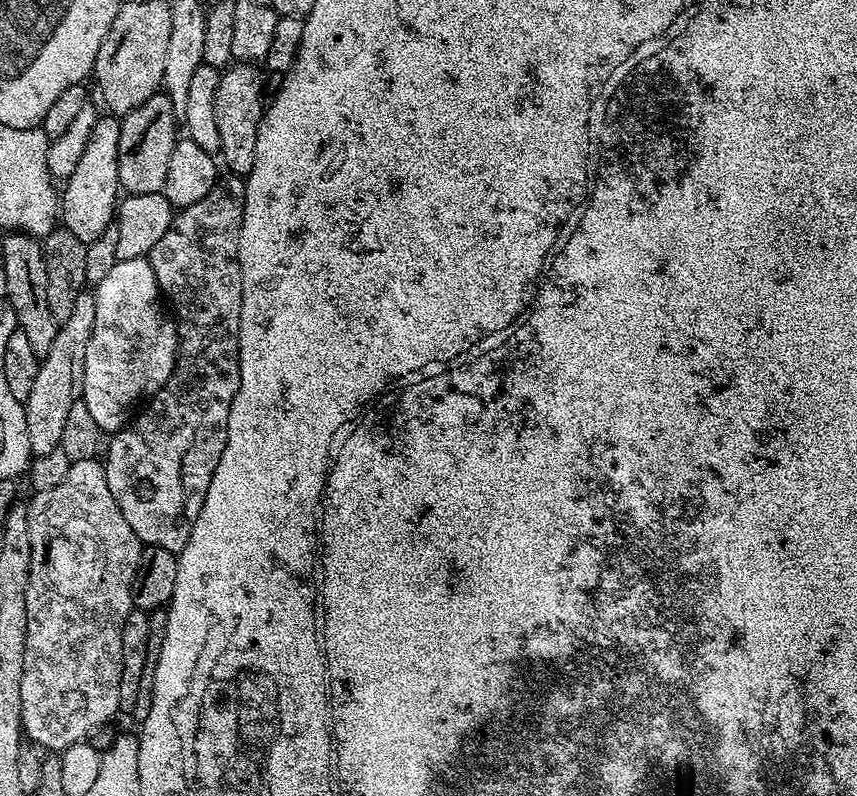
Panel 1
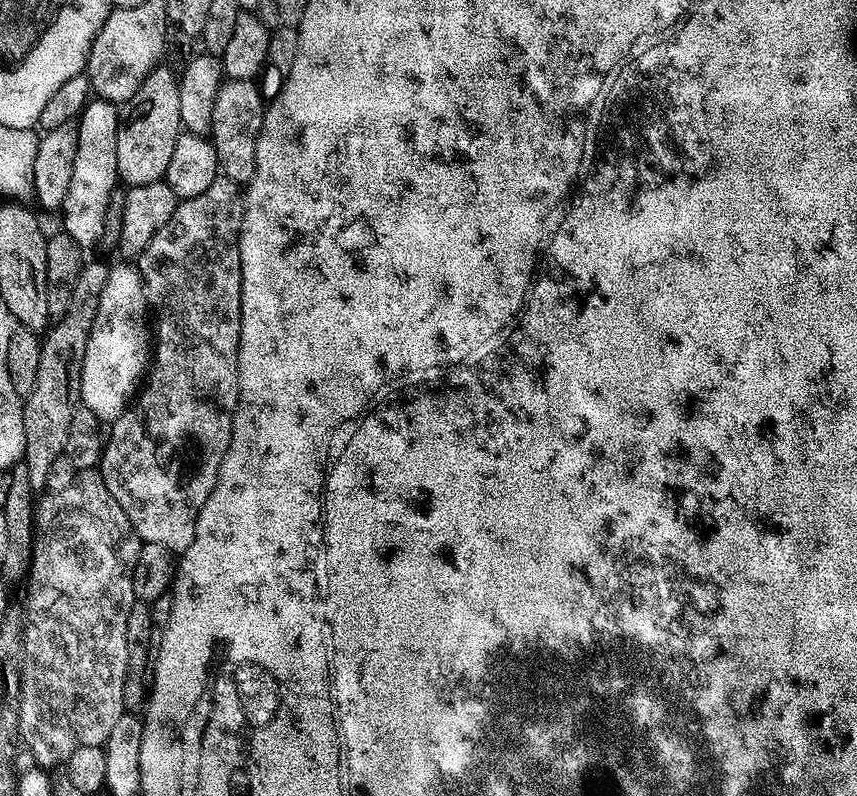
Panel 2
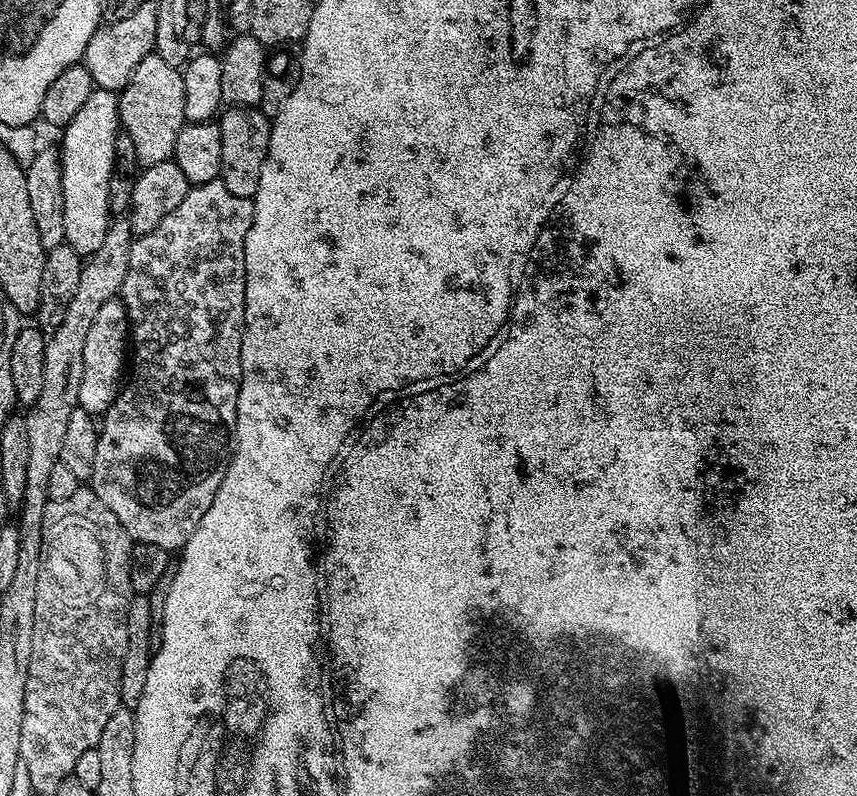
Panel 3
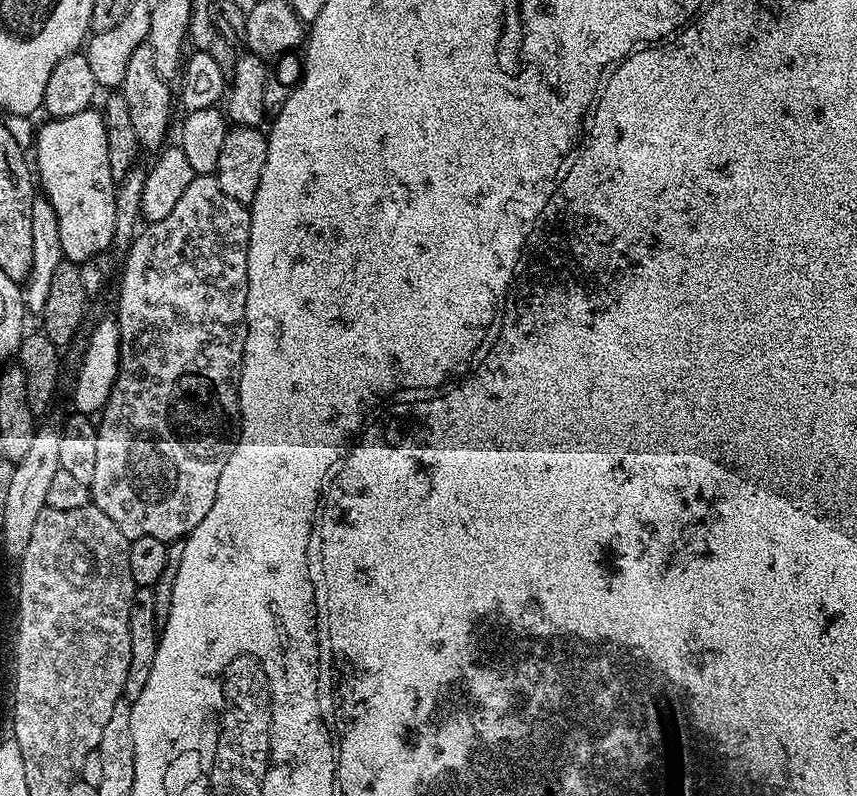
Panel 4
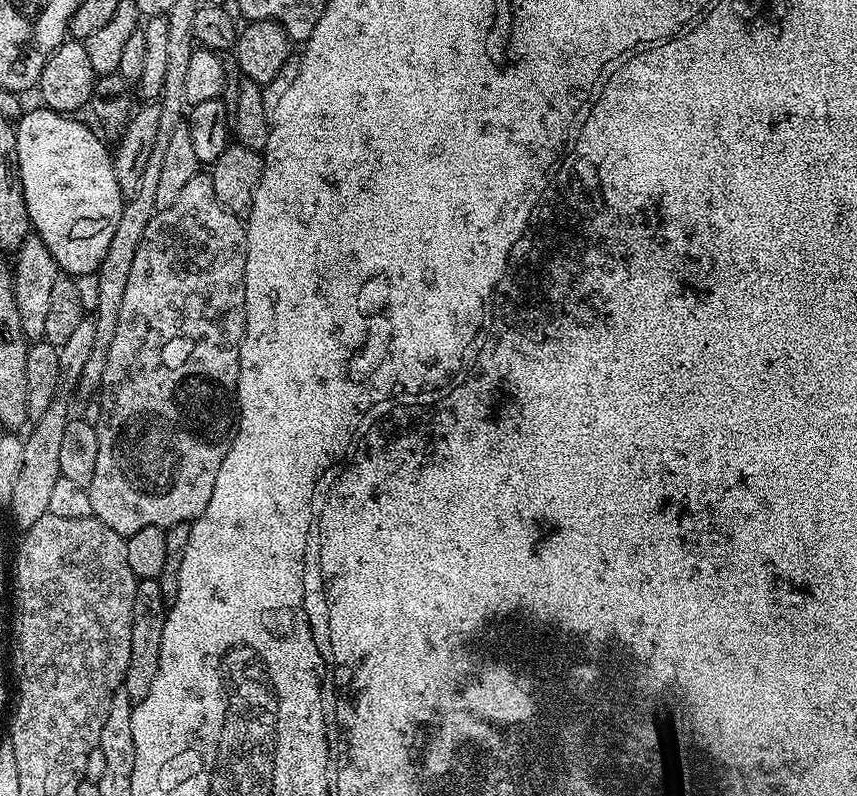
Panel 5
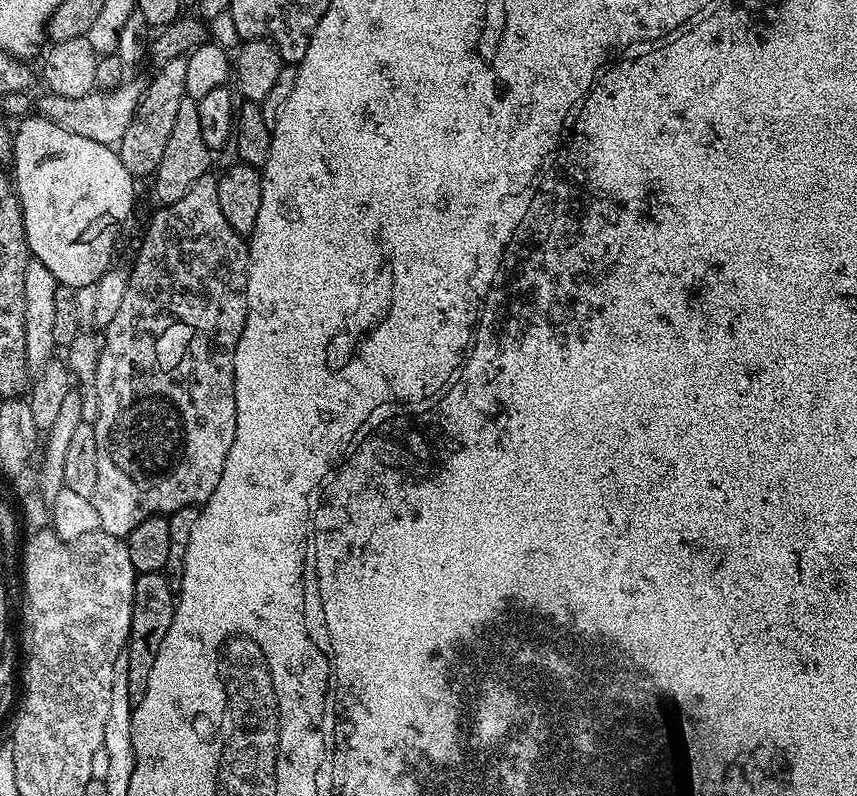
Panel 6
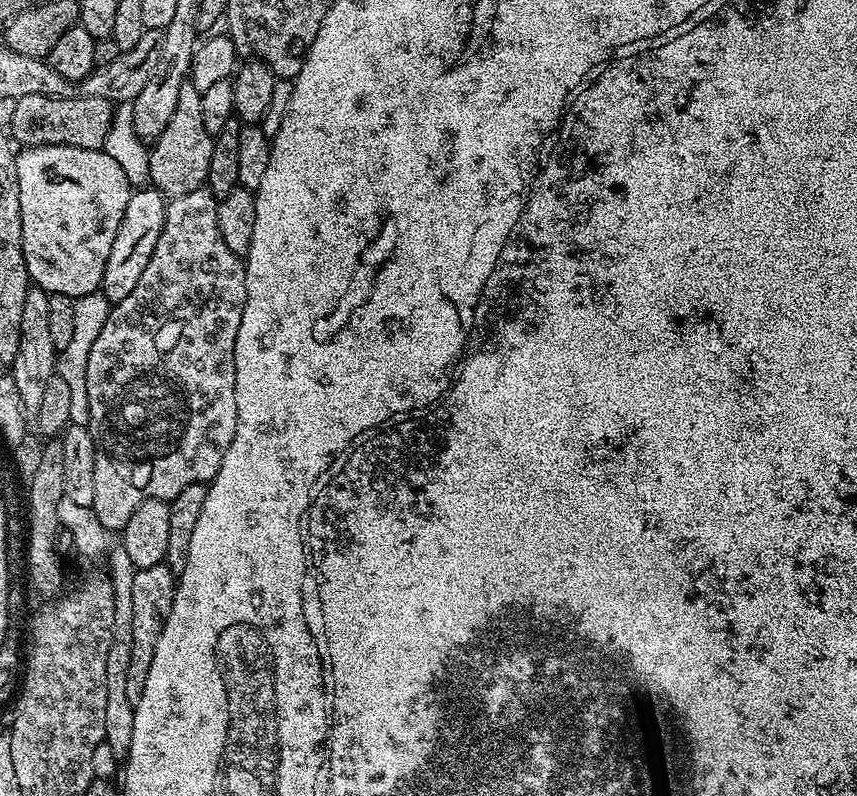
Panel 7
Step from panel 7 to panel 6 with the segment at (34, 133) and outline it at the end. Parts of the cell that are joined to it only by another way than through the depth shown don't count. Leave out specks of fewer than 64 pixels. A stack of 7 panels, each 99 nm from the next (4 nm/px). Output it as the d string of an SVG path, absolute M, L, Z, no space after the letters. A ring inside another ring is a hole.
M143 79L127 80L117 84L115 88L82 94L82 98L44 94L38 100L39 115L62 126L64 130L70 130L72 134L81 135L82 138L90 138L93 142L102 142L109 146L119 145L122 134L126 134L126 126L130 126L130 118L134 118L134 110L138 110L138 102L146 87Z

